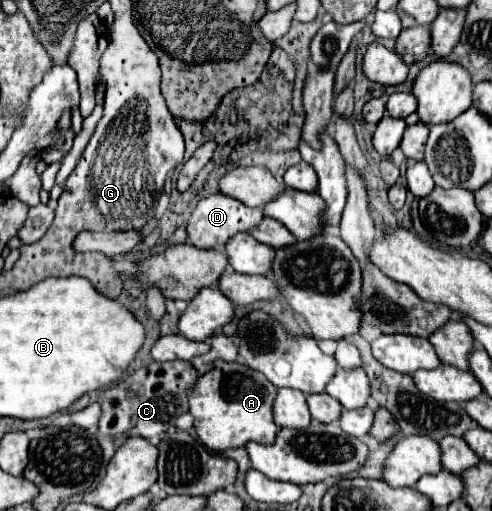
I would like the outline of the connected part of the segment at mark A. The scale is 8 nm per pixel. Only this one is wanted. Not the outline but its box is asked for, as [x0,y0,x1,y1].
[188,363,276,451]

